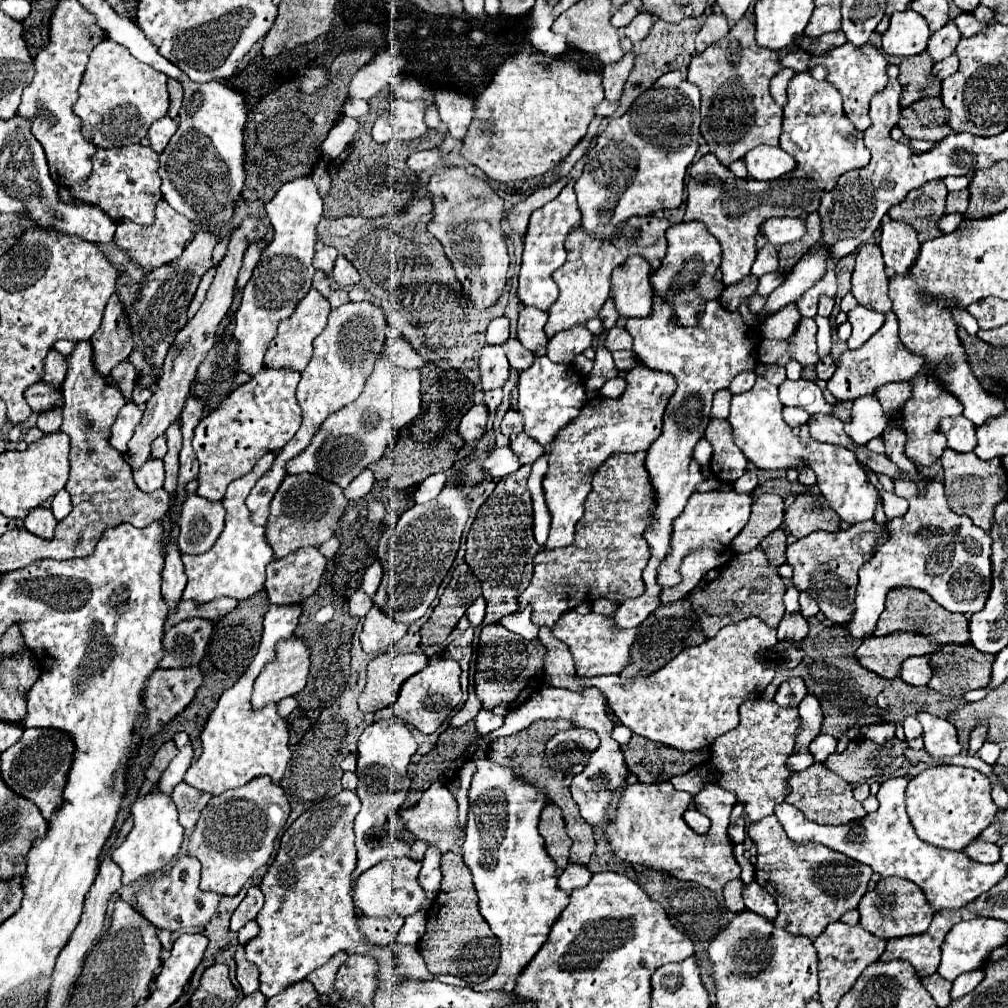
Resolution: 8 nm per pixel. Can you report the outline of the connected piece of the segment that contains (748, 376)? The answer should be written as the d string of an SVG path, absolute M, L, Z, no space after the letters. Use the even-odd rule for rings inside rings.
M744 371L744 373L740 373L740 375L736 375L736 377L732 379L730 391L732 391L734 395L736 395L736 393L744 393L744 391L752 389L754 381L756 381L756 373L754 373L754 371Z

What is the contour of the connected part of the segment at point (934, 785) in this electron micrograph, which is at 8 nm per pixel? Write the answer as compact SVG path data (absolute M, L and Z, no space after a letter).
M958 765L926 767L910 779L906 787L906 811L922 841L948 851L962 851L994 821L998 813L990 793L990 779L976 769Z

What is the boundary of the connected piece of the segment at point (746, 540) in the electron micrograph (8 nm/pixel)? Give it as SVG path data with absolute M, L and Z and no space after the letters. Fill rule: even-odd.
M760 495L756 503L752 503L752 515L746 527L732 541L732 549L738 553L748 553L758 543L778 529L784 521L784 499L780 495Z

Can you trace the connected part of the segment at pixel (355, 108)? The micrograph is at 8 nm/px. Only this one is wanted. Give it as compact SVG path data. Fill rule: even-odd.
M346 99L344 103L344 113L350 117L362 117L368 111L368 103L360 99Z

